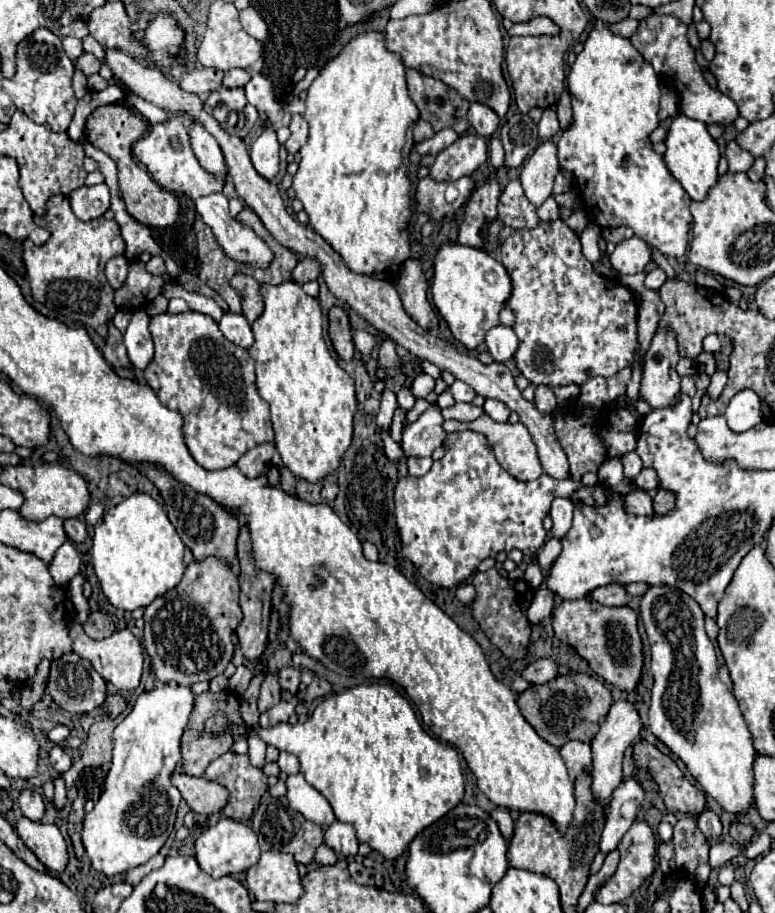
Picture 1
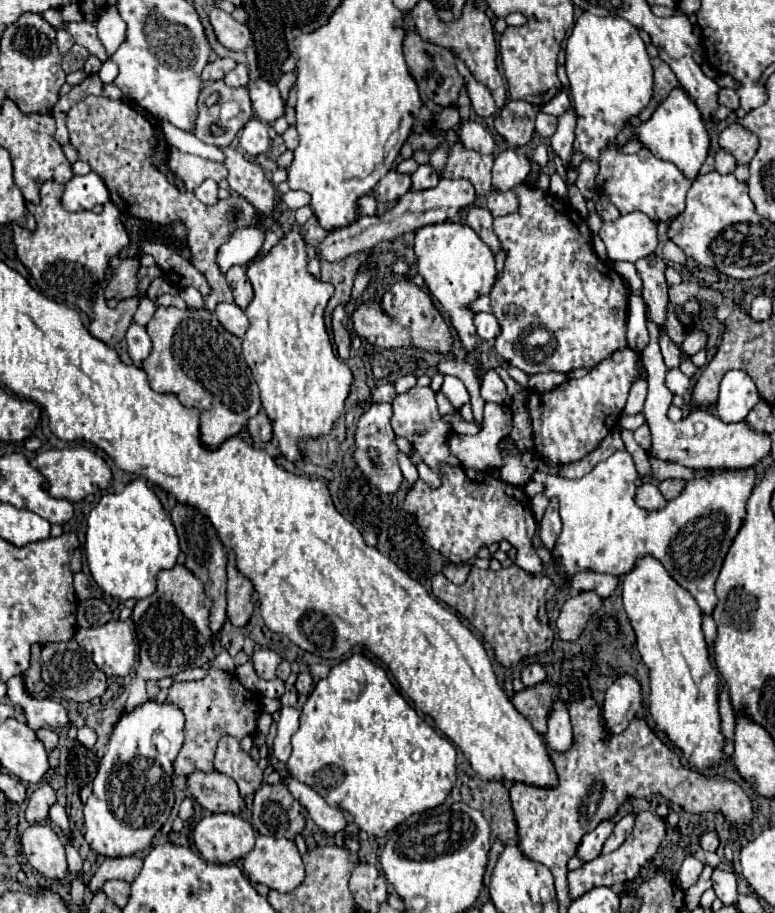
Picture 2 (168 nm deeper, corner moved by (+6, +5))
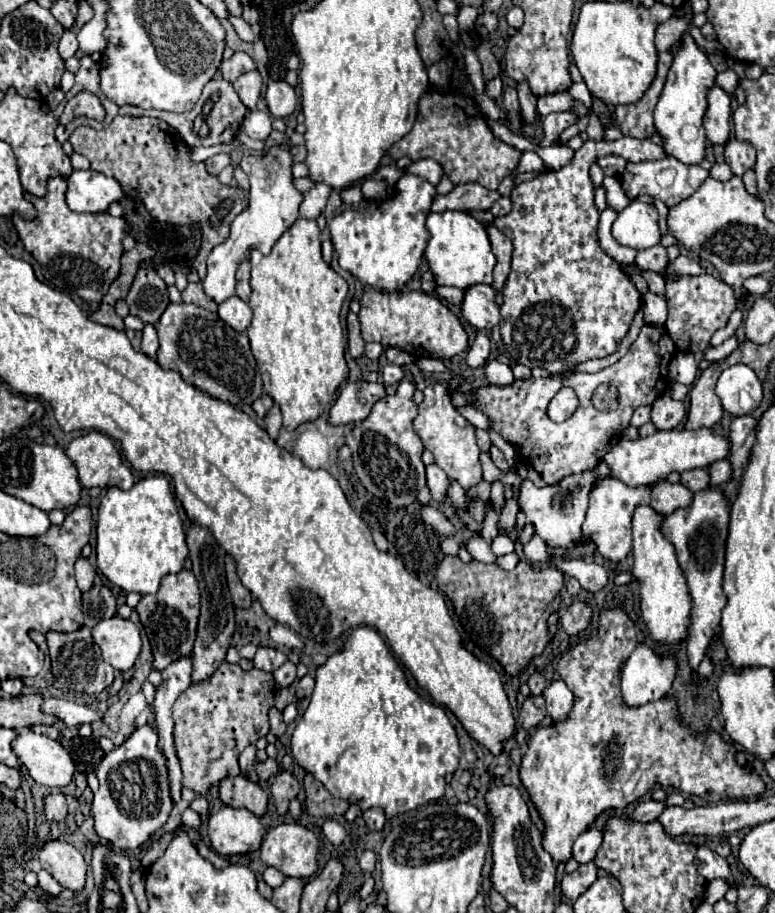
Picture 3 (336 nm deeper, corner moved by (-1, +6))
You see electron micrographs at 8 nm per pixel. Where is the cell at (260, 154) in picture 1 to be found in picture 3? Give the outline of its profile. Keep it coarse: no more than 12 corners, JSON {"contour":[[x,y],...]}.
{"contour":[[253,110],[243,120],[243,130],[253,140],[267,140],[271,116]]}

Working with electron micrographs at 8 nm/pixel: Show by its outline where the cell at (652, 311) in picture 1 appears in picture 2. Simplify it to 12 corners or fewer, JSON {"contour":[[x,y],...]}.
{"contour":[[638,379],[630,389],[624,415],[642,413],[646,381]]}

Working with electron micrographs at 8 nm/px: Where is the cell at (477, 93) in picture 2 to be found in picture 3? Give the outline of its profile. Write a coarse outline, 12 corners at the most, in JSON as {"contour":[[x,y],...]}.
{"contour":[[493,78],[485,86],[485,94],[501,102],[501,78]]}

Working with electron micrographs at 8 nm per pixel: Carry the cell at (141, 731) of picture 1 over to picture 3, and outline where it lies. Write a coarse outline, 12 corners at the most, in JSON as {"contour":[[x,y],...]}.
{"contour":[[151,724],[97,766],[95,832],[145,844],[171,814]]}

